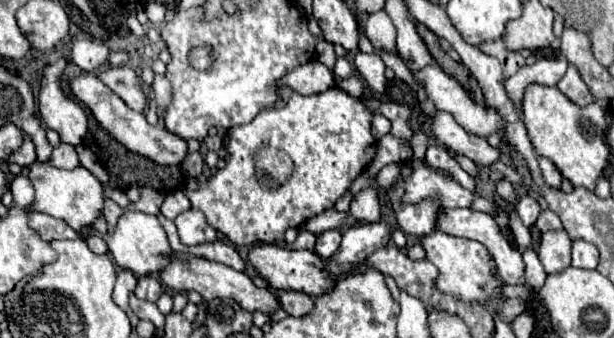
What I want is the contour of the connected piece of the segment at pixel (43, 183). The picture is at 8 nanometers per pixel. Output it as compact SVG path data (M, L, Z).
M35 160L33 164L29 164L29 180L35 186L33 210L49 214L53 218L63 218L73 230L93 224L99 212L103 210L101 182L83 166L75 170L61 170L61 168L51 166L49 162Z

